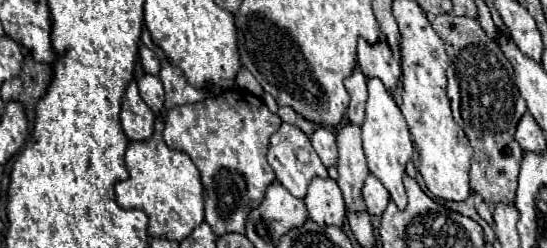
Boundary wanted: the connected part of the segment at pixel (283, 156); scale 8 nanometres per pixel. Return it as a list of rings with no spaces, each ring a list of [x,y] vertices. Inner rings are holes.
[[[281,124],[281,128],[271,136],[269,142],[269,152],[267,152],[267,162],[277,174],[277,180],[295,196],[295,198],[305,198],[307,186],[313,178],[327,178],[327,168],[321,164],[317,152],[313,152],[311,140],[295,126],[291,124]]]

